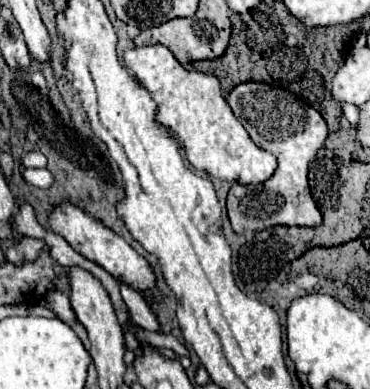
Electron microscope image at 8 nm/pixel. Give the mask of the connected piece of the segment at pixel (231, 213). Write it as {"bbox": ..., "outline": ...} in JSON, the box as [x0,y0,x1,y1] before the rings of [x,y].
{"bbox":[228,81,328,233],"outline":[[[254,81],[236,85],[228,95],[228,105],[252,137],[252,141],[258,147],[272,147],[272,155],[278,159],[278,167],[268,181],[260,185],[230,187],[228,217],[232,229],[236,233],[246,233],[248,229],[262,231],[276,225],[320,225],[322,215],[308,187],[308,169],[328,137],[328,127],[322,115],[290,91]]]}

